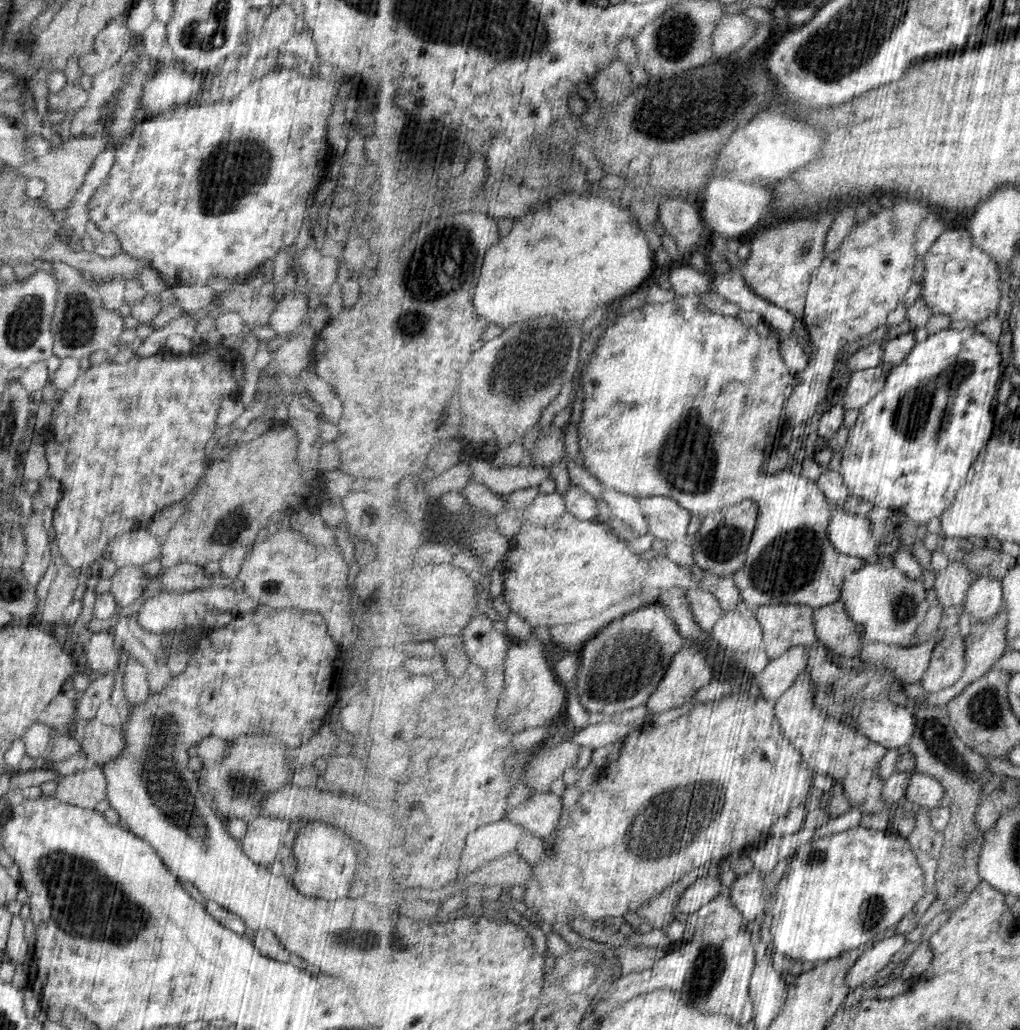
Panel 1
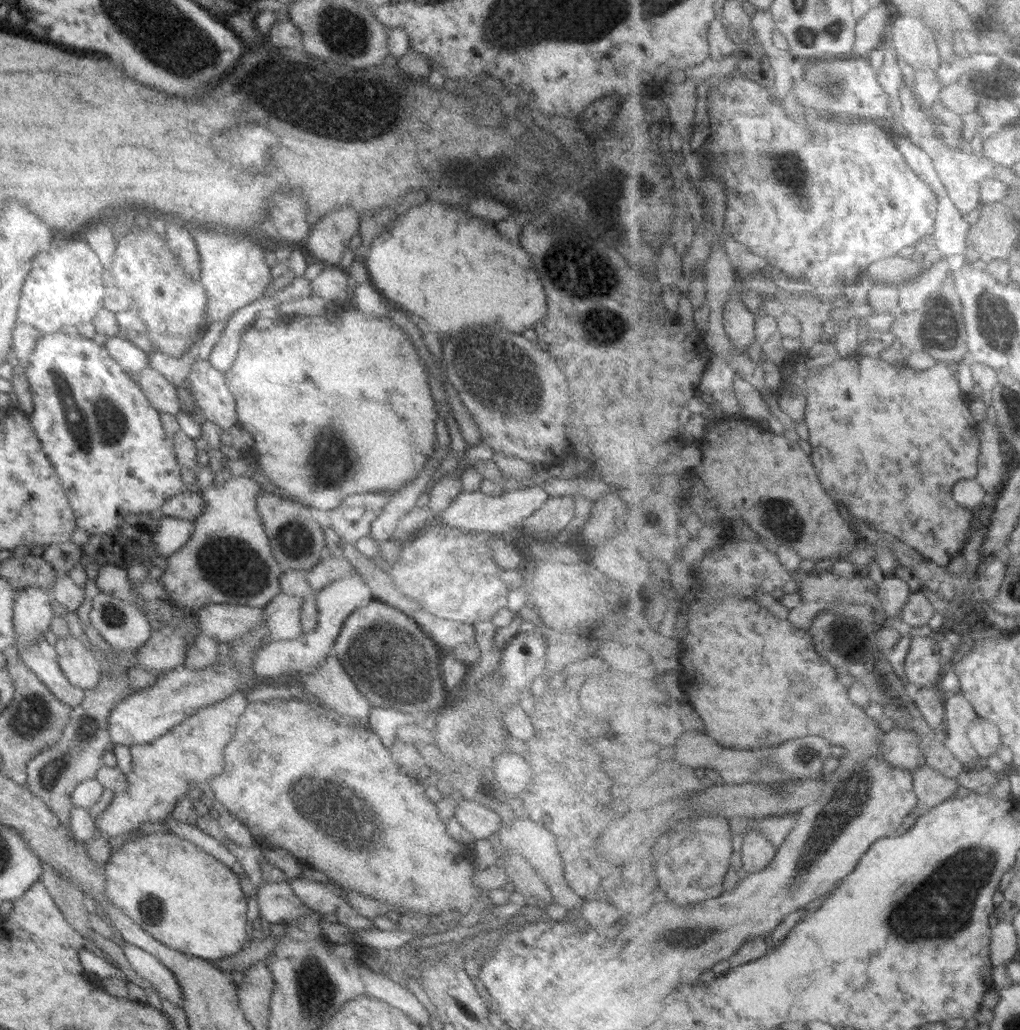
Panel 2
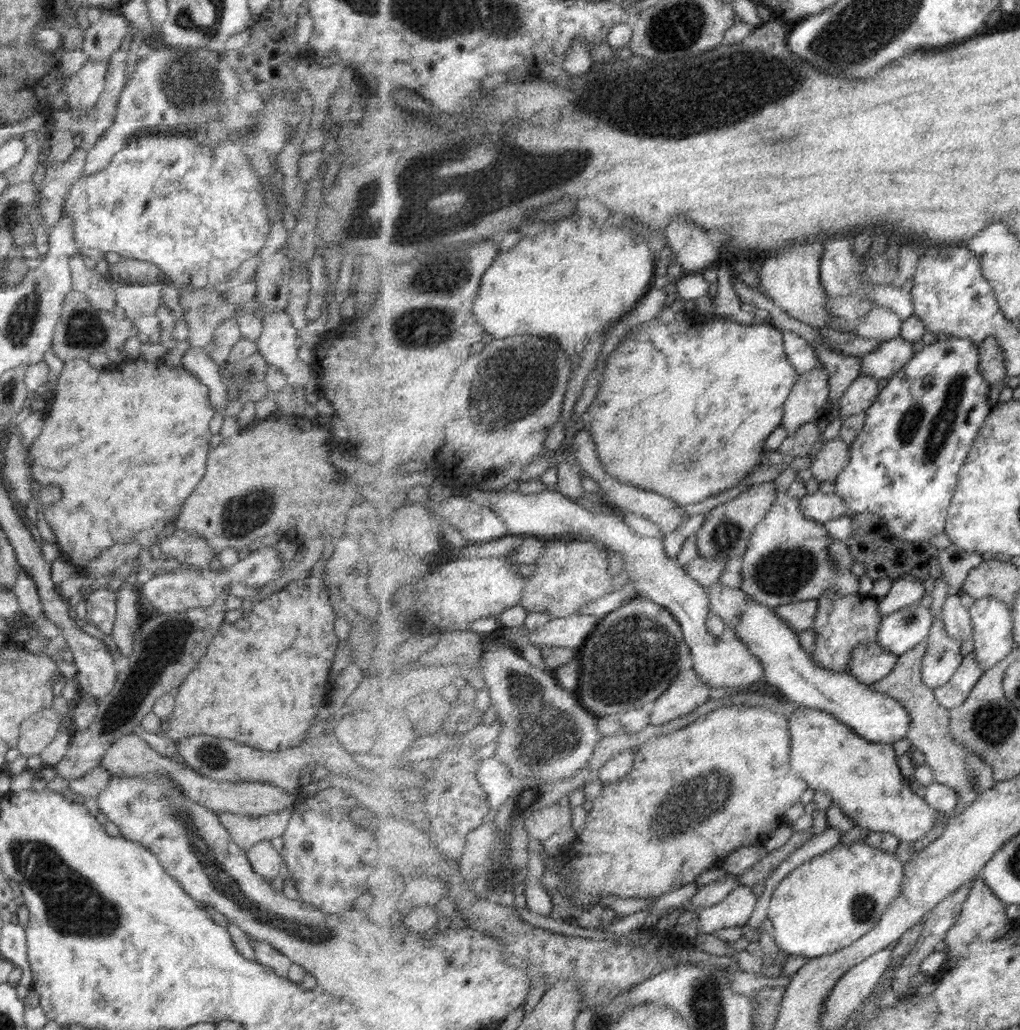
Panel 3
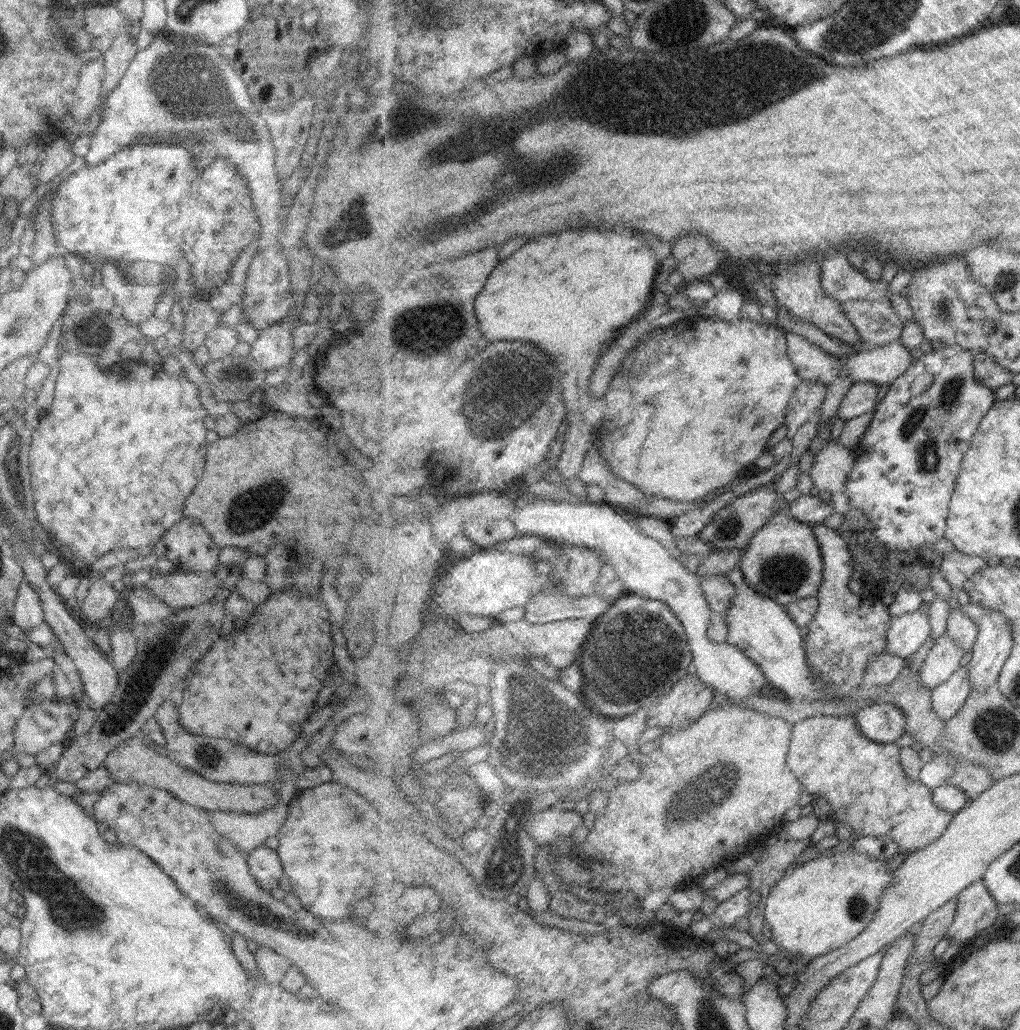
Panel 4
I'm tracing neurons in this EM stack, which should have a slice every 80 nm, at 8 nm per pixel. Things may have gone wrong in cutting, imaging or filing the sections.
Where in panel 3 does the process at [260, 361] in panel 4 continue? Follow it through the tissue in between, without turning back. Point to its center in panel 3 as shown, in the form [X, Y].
[277, 344]

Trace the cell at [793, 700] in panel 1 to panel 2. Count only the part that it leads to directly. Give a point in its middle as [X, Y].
[191, 754]

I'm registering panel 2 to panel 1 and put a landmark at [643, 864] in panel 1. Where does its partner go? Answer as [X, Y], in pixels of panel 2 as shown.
[376, 864]

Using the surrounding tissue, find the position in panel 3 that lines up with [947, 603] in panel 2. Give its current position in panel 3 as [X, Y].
[72, 603]

